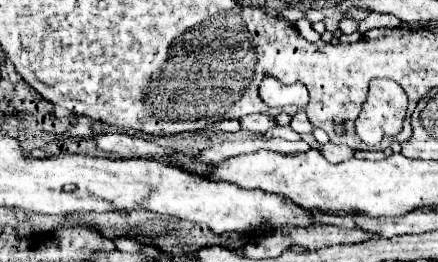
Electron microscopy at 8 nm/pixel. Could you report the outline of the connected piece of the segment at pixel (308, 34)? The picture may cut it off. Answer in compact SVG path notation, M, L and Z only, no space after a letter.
M300 19L295 22L294 24L300 34L306 38L309 42L316 42L321 38L321 35L318 34L311 26L311 24L305 20L305 19Z

